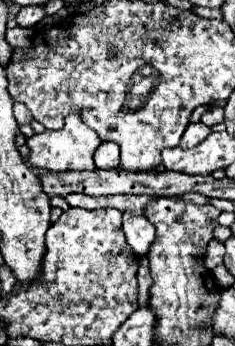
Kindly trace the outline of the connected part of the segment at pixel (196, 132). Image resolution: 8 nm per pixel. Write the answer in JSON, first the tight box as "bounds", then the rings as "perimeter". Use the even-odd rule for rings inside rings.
{"bounds":[180,122,212,148],"perimeter":[[[202,122],[190,124],[190,126],[186,128],[186,132],[182,134],[180,148],[194,148],[194,146],[198,146],[210,132],[212,132],[212,130],[210,130],[206,124],[202,124]]]}

